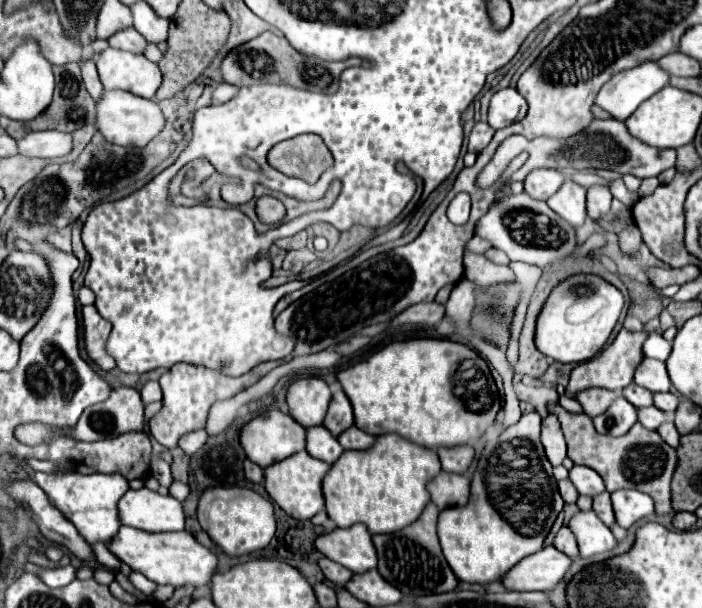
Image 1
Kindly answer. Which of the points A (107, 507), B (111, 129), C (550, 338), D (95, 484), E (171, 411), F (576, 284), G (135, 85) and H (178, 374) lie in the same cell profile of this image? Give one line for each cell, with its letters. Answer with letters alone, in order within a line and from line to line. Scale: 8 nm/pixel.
A D
B
C F
E H
G

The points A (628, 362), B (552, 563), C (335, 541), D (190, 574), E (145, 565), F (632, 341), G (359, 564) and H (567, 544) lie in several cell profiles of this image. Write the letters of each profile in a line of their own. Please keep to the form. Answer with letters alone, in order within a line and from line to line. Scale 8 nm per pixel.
A F
B
C G
D E
H

